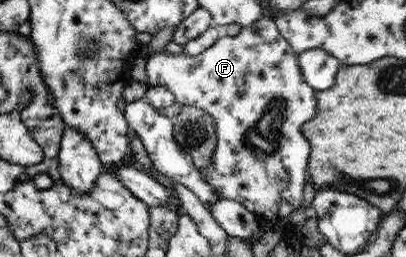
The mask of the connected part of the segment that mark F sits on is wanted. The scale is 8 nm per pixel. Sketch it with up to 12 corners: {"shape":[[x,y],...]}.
{"shape":[[271,17],[150,87],[216,120],[201,172],[265,225],[302,206],[316,90]]}

